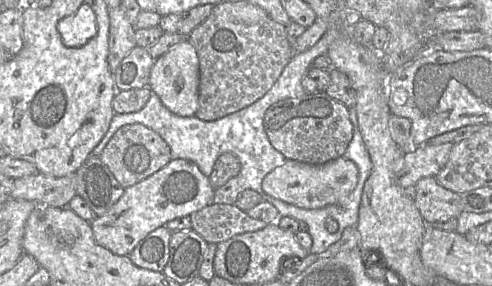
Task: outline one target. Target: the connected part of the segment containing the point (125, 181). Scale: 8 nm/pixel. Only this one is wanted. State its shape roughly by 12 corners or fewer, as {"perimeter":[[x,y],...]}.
{"perimeter":[[121,126],[99,155],[130,187],[171,160],[164,139]]}

